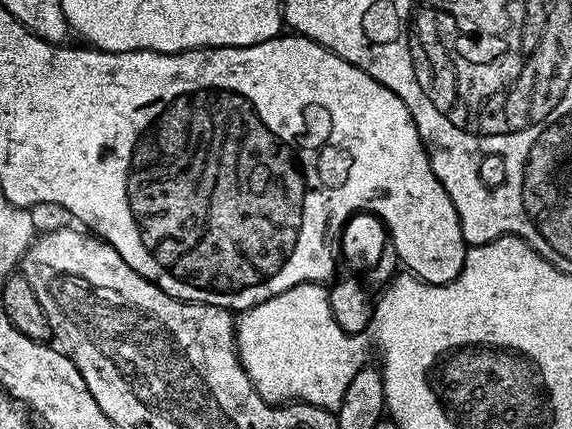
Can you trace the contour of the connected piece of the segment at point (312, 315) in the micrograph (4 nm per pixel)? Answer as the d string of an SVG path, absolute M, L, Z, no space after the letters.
M307 282L305 284L297 284L288 290L284 290L278 296L268 298L264 302L260 302L256 306L245 309L237 317L236 320L236 339L238 342L238 356L242 359L244 370L248 374L248 378L254 384L254 388L260 394L260 398L264 398L269 404L275 406L287 402L301 402L311 404L317 408L329 408L337 410L340 402L344 398L344 390L348 390L348 382L352 382L352 378L367 363L366 360L366 339L365 335L350 335L345 333L333 320L332 310L329 308L329 291L321 283Z

